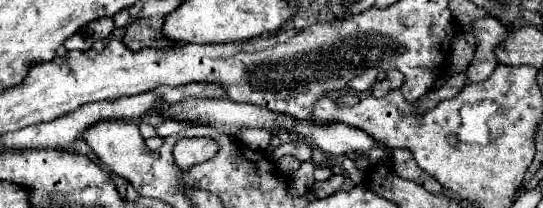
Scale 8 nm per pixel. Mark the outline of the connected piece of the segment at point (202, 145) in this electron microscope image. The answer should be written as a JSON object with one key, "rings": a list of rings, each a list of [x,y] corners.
{"rings":[[[182,139],[172,149],[172,157],[180,171],[188,171],[202,161],[212,159],[216,155],[216,149],[218,145],[212,139]]]}

